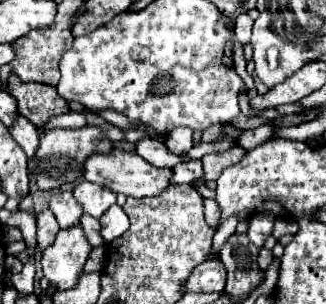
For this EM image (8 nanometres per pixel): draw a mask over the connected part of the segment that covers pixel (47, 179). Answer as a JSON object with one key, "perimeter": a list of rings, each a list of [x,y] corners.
{"perimeter":[[[85,125],[83,129],[53,129],[41,135],[37,155],[29,159],[29,171],[35,177],[39,189],[61,189],[67,183],[81,181],[85,159],[91,153],[105,153],[113,149],[113,141],[101,133],[99,127]]]}

